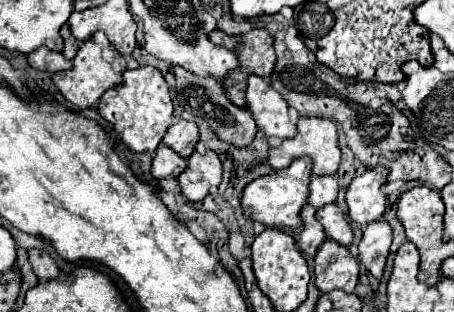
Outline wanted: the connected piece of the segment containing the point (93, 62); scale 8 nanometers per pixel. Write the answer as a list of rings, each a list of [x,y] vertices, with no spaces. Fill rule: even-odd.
[[[65,24],[61,28],[61,36],[65,40],[65,48],[63,48],[63,56],[67,60],[73,60],[73,68],[67,70],[67,72],[57,72],[51,80],[53,84],[57,86],[57,90],[63,94],[65,100],[69,100],[73,106],[85,110],[85,108],[91,108],[105,90],[109,90],[111,86],[119,84],[121,82],[121,74],[125,72],[127,64],[125,64],[125,58],[111,46],[111,42],[107,40],[107,36],[103,32],[97,32],[93,34],[89,40],[85,40],[79,48],[79,42],[75,40],[75,36],[71,34],[69,30],[69,24]],[[79,48],[79,52],[77,52]],[[75,56],[75,58],[73,58]]]

